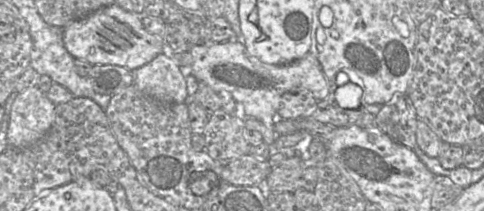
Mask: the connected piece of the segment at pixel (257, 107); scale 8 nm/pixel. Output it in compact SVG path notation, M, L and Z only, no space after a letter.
M236 39L225 42L204 41L189 52L193 63L190 67L180 67L184 77L192 73L200 83L208 85L215 92L229 92L239 104L243 117L257 119L263 124L263 143L267 145L273 144L277 138L274 125L285 92L293 88L304 88L318 101L326 99L329 94L329 83L318 58L313 54L308 53L302 59L285 65L266 64L249 55L243 41Z

